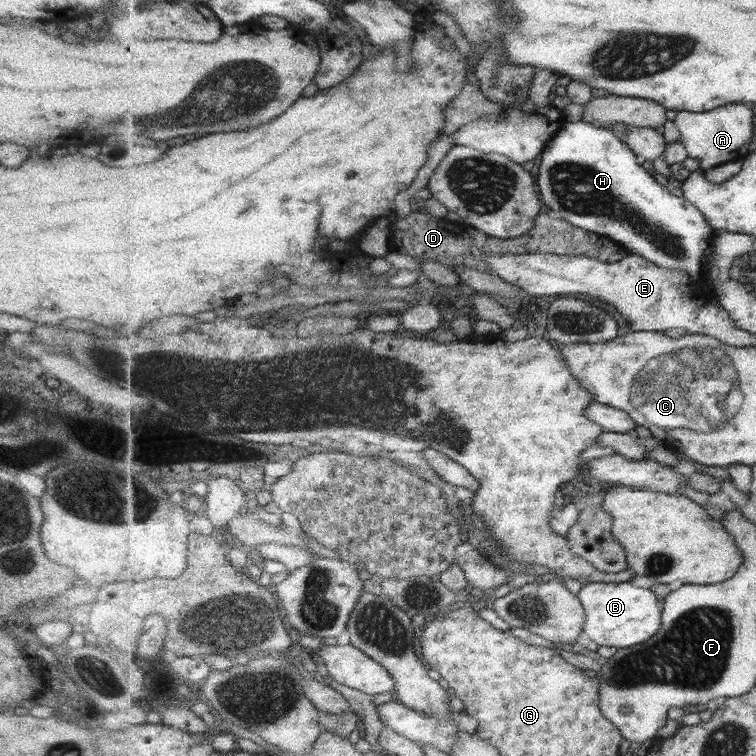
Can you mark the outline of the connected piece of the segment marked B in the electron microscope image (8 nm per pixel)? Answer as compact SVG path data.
M593 582L584 584L577 595L586 610L584 632L598 645L629 648L635 644L646 643L661 628L661 604L651 587L632 586L628 582Z

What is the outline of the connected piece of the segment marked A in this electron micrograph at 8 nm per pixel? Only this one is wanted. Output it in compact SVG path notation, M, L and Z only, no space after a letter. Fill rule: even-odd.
M729 104L700 113L681 111L673 123L681 134L680 143L685 145L691 158L699 161L700 168L705 172L721 164L737 161L737 158L743 160L751 153L749 146L755 136L755 112L745 104Z

